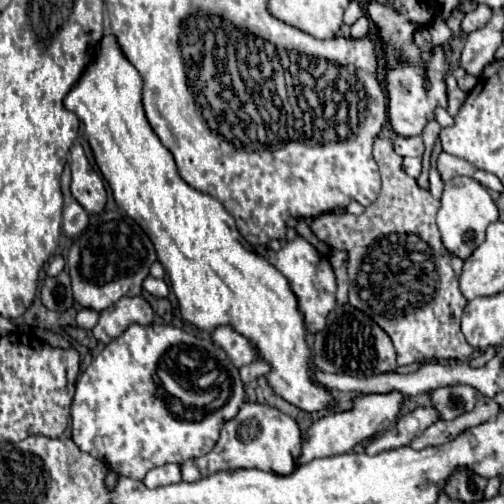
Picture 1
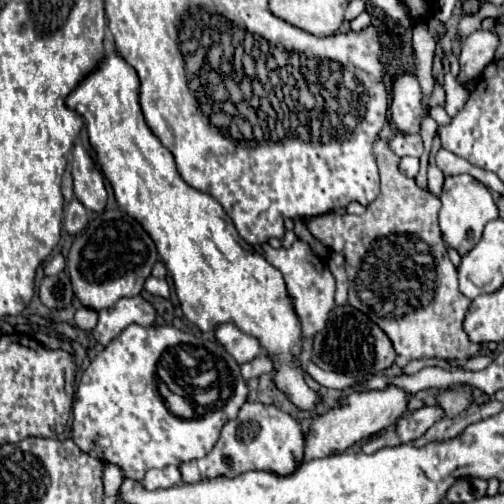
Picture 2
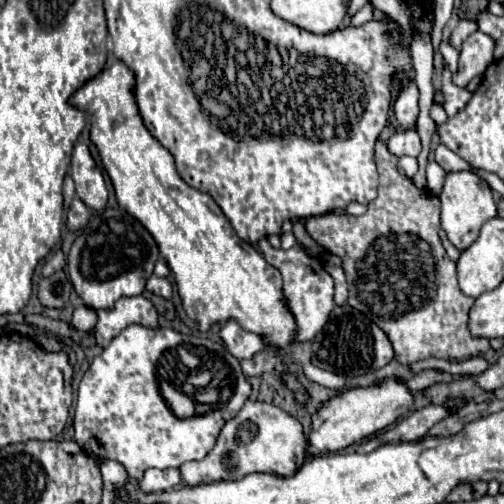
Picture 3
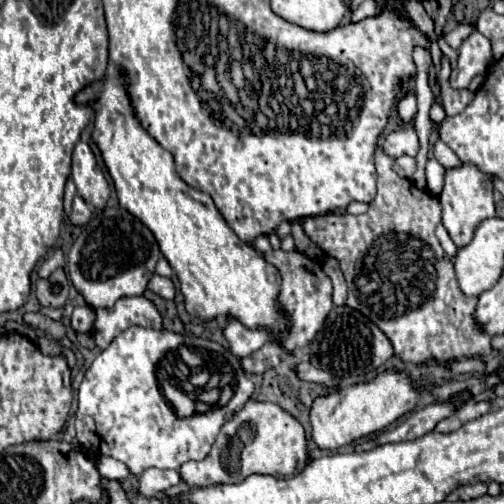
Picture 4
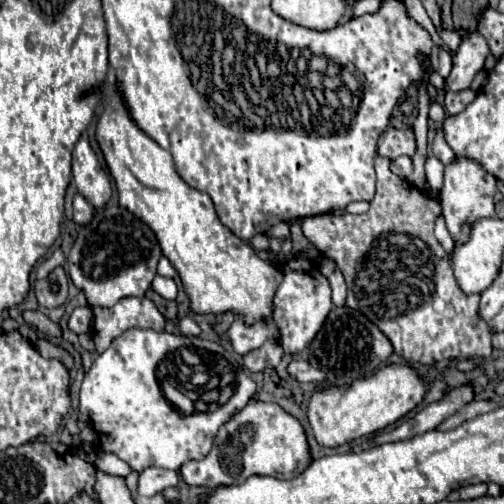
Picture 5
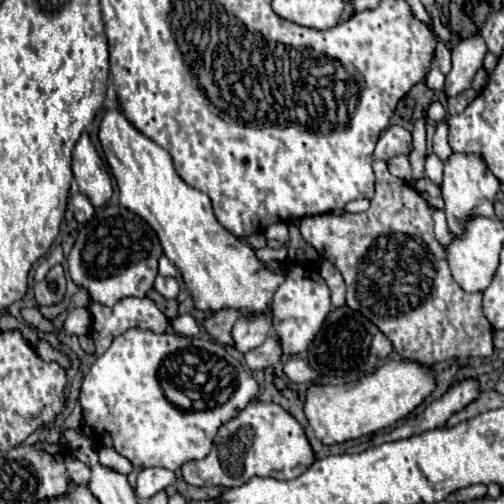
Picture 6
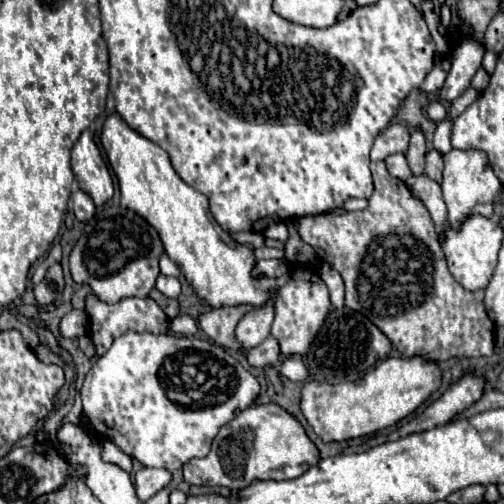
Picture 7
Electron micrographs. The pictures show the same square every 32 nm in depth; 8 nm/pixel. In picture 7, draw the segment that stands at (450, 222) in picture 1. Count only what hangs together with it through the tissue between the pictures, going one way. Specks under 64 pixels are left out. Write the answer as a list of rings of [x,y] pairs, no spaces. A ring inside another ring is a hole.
[[[452,148],[448,154],[444,154],[444,180],[442,180],[442,194],[448,208],[448,224],[452,228],[458,228],[470,214],[484,214],[492,216],[492,202],[494,196],[500,192],[502,184],[498,176],[492,172],[492,166],[488,164],[488,154],[480,150],[456,150]]]

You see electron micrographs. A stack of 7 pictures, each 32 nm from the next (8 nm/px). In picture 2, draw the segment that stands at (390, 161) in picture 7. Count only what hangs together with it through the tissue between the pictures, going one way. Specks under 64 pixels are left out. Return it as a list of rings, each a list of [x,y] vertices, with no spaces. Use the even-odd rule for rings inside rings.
[[[404,156],[404,158],[400,160],[400,170],[402,170],[406,176],[414,178],[414,176],[418,174],[418,158],[410,158],[410,156]]]

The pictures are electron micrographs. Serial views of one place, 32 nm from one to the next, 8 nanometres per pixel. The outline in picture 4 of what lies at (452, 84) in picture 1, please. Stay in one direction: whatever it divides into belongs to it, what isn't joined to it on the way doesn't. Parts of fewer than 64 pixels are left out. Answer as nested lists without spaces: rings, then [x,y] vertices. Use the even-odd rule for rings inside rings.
[[[442,56],[441,70],[439,73],[442,106],[444,106],[446,115],[455,116],[468,106],[468,102],[472,100],[472,94],[474,94],[474,92],[470,92],[470,90],[452,90],[449,82],[451,72],[452,68],[450,63]]]

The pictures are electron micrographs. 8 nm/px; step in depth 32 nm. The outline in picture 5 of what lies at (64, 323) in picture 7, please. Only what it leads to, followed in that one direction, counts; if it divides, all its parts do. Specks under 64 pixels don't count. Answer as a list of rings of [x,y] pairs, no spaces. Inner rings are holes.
[[[74,308],[74,312],[68,318],[68,328],[76,334],[88,332],[92,326],[92,310],[90,308]]]

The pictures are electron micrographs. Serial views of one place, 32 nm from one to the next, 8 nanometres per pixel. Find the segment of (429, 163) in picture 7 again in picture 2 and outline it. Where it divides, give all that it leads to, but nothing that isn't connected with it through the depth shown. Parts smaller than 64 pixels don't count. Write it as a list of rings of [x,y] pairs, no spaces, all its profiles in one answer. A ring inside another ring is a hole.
[[[430,162],[430,166],[428,166],[428,190],[434,196],[440,196],[442,186],[444,186],[444,172],[440,172],[440,168],[434,162]]]

